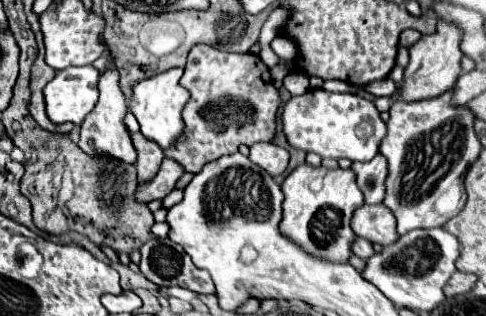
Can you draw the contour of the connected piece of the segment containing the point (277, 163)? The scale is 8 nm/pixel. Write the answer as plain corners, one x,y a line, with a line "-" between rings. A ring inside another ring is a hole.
259,142
251,146
249,158
261,166
265,172
269,172
273,178
281,176
289,164
289,152
285,148
279,148
271,142

